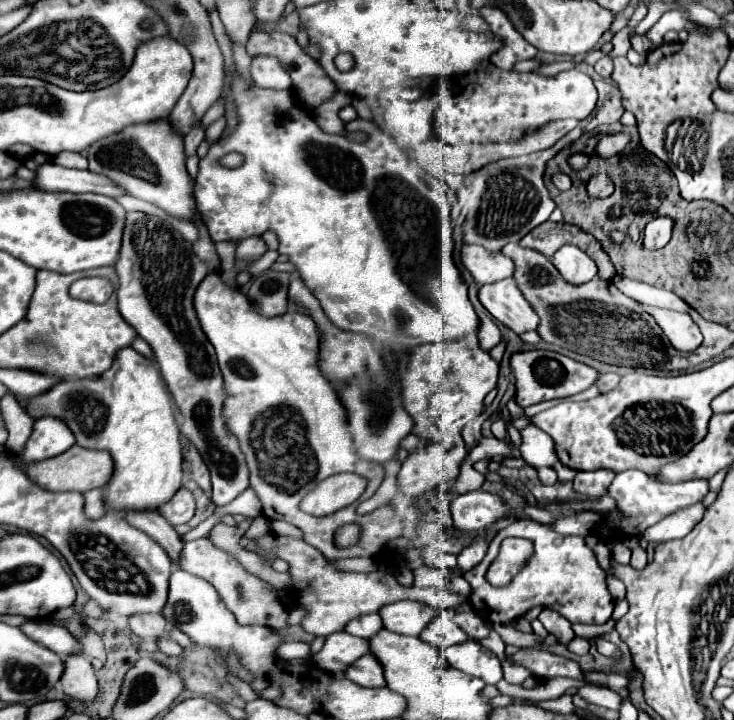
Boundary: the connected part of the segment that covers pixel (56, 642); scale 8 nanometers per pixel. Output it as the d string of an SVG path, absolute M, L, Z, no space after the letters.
M28 621L28 623L20 625L20 629L24 631L24 635L32 637L40 645L46 645L48 649L52 649L58 655L68 657L68 655L80 655L82 653L82 645L60 625Z

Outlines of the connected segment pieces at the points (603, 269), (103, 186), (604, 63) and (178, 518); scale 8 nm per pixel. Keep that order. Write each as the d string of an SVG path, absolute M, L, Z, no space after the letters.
M546 221L542 225L538 225L536 229L532 229L522 241L522 247L540 251L546 257L552 257L562 245L578 245L584 253L588 253L596 265L598 265L598 275L602 279L612 279L614 277L614 265L610 261L610 257L606 255L606 251L602 249L602 245L590 235L584 233L580 227L576 225L568 225L568 223L552 223Z
M46 163L38 167L38 177L34 179L34 187L42 191L70 191L70 193L102 193L110 197L128 195L124 189L116 187L106 175L96 175L88 169L66 169L56 163Z
M602 57L602 59L600 59L596 65L594 65L594 69L596 69L596 73L598 73L600 77L608 79L608 77L612 75L612 69L614 69L612 59L610 59L610 57Z
M180 487L180 491L160 507L160 515L164 515L164 519L170 525L182 525L188 523L196 513L196 505L192 499L192 493L186 491L184 487Z

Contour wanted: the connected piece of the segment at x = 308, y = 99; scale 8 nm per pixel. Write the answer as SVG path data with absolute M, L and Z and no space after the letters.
M252 31L248 43L246 43L246 51L250 57L256 57L256 55L272 55L276 59L280 59L280 65L288 71L288 75L292 77L292 83L296 87L296 91L300 91L300 103L308 109L316 109L322 101L326 101L334 91L336 91L336 85L332 83L332 79L324 73L324 69L320 67L318 61L314 61L312 57L308 57L304 53L304 49L296 43L294 37L286 35L286 33L264 33L264 31Z

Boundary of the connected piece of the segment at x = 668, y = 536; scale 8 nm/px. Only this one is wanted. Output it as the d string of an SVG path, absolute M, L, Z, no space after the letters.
M694 503L692 507L684 507L668 517L664 517L658 525L652 525L650 529L646 529L646 533L642 533L642 537L646 541L656 541L656 543L682 539L702 521L704 511L706 511L704 503Z

